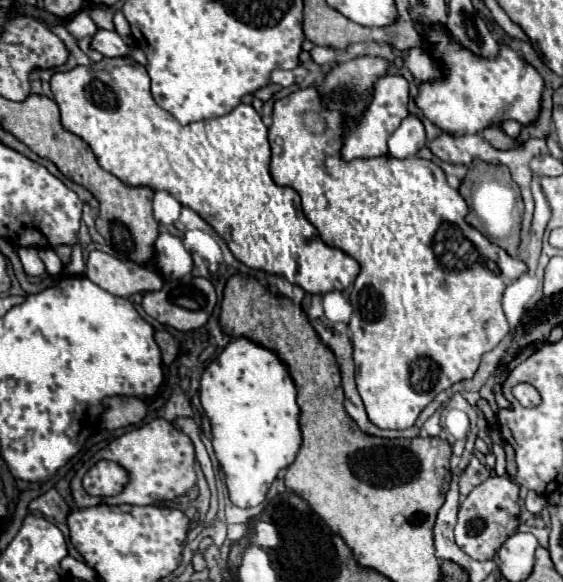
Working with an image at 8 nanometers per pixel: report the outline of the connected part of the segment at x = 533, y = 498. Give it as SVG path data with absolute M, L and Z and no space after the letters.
M532 490L528 492L524 502L526 509L533 514L540 514L540 512L546 507L545 496Z

